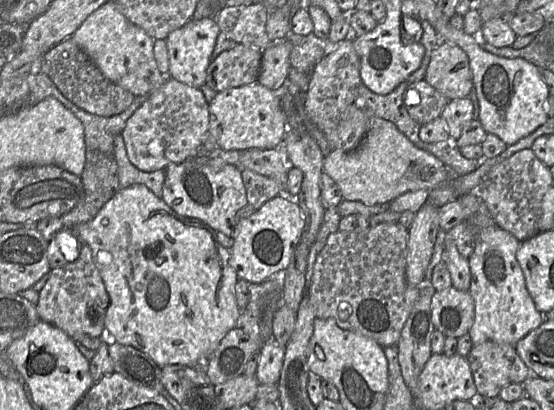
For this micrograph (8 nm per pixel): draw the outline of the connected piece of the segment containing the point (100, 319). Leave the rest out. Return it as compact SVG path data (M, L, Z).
M73 231L70 232L80 246L79 256L75 261L50 271L49 279L39 292L36 310L40 320L60 329L72 339L76 336L95 338L101 336L101 342L106 343L108 339L113 338L105 328L109 296L95 264L92 249L87 244L81 243Z

